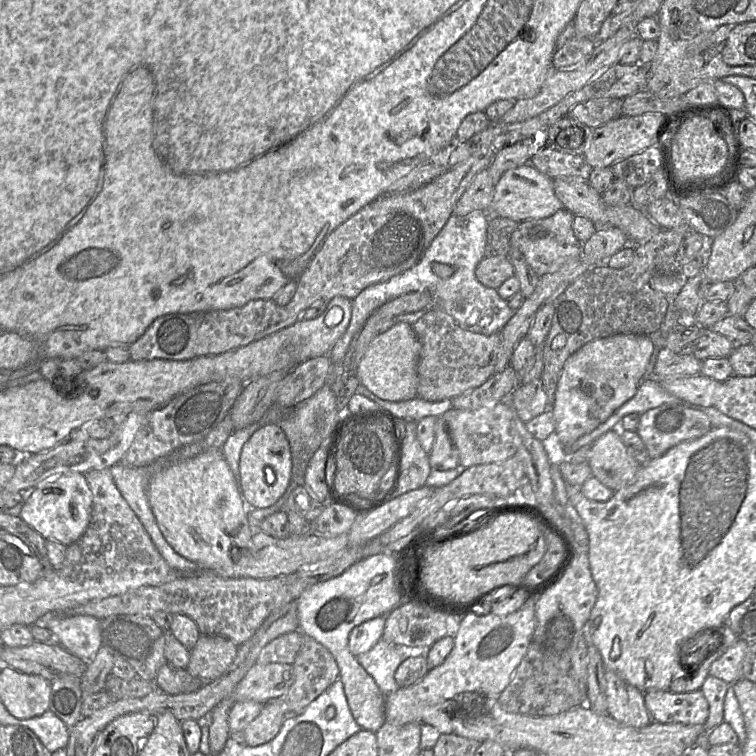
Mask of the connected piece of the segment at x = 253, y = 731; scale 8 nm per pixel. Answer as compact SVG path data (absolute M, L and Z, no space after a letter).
M275 698L266 702L260 714L244 729L245 744L256 747L271 741L287 716L283 699Z

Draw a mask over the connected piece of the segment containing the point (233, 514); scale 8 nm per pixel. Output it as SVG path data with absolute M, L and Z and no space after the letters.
M221 450L197 456L157 472L148 487L157 525L170 546L201 569L215 572L248 554L253 533L239 484Z

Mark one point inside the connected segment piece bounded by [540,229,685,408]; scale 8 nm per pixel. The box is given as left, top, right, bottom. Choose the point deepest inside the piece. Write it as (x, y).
(602, 302)

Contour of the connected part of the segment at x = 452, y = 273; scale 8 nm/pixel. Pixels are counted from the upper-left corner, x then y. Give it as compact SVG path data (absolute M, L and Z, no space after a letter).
M474 211L465 215L452 214L415 265L362 290L358 296L351 300L350 322L344 335L328 354L331 362L341 370L341 364L350 343L367 318L384 303L410 292L428 292L431 296L431 302L422 310L400 314L386 320L381 324L378 333L389 330L399 322L413 325L433 308L444 310L464 330L485 336L499 332L515 311L508 306L507 300L500 297L496 289L484 286L475 275L477 265L485 256L488 224L488 211Z

